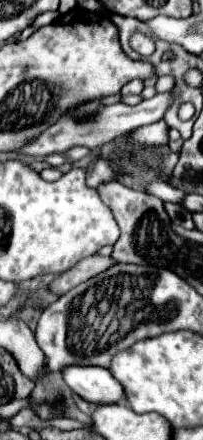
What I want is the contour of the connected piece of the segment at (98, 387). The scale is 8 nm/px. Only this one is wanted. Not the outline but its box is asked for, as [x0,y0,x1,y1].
[63,367,125,405]

